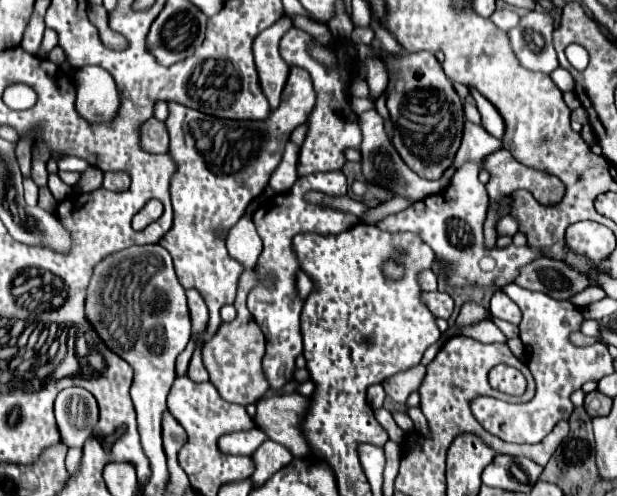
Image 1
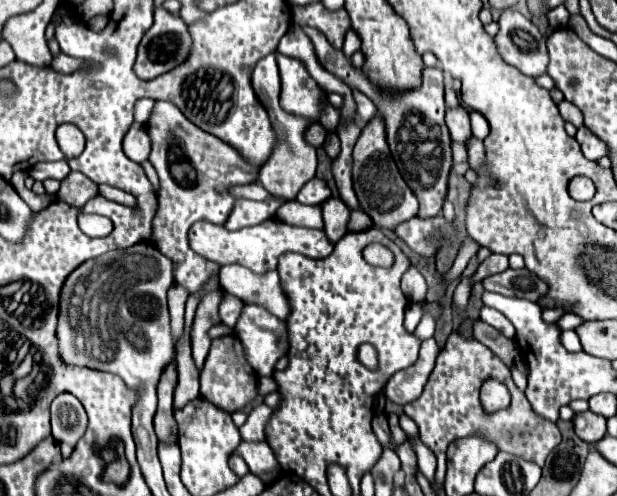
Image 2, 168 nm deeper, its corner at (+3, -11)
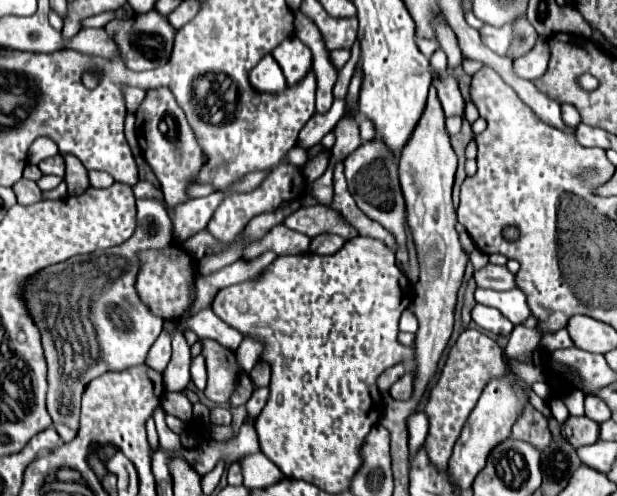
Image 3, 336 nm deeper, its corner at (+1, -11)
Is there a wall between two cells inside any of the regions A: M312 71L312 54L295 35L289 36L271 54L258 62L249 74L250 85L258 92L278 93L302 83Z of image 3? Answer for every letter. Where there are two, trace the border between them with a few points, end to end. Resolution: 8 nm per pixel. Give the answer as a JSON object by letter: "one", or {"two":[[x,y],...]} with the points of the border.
{"A":{"two":[[271,54],[283,74],[286,85]]}}

